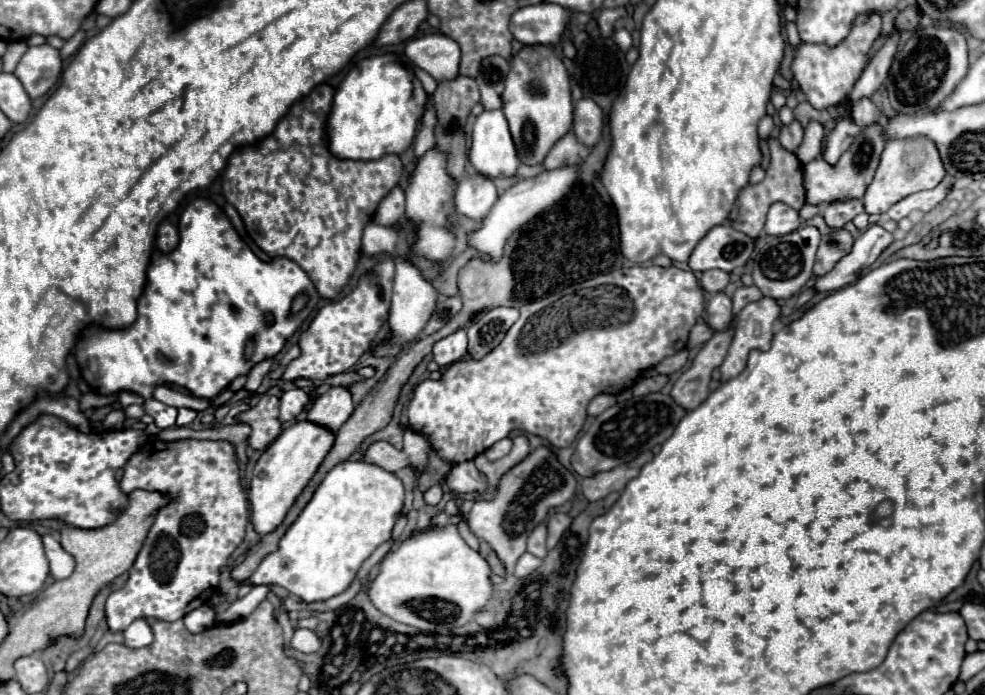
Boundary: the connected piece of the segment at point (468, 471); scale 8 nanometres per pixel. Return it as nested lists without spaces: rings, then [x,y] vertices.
[[[464,461],[464,463],[452,465],[450,471],[442,477],[442,483],[448,485],[450,493],[456,493],[456,495],[486,493],[486,479],[478,473],[478,469],[474,467],[474,461]]]

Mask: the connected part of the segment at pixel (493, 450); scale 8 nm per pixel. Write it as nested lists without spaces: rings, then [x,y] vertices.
[[[506,437],[506,439],[500,439],[498,443],[494,443],[490,449],[486,449],[484,453],[486,453],[486,457],[490,459],[490,461],[496,461],[496,459],[502,459],[504,455],[508,455],[508,451],[512,449],[512,439],[510,437]]]

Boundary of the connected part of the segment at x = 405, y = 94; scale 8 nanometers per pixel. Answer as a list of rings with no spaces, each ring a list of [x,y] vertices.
[[[382,53],[374,57],[366,57],[358,61],[338,85],[334,93],[334,111],[330,111],[330,123],[326,123],[326,131],[330,131],[330,153],[338,155],[338,159],[354,159],[354,161],[372,161],[380,159],[388,153],[400,155],[406,151],[416,135],[420,117],[424,113],[426,91],[416,75],[400,63],[400,59],[392,53]]]

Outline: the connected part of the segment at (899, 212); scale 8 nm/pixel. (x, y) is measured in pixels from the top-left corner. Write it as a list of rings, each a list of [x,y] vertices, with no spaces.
[[[946,175],[938,187],[928,189],[928,191],[918,191],[918,193],[914,193],[914,195],[904,197],[902,201],[898,201],[896,205],[892,205],[892,207],[886,211],[888,217],[894,219],[894,221],[900,221],[902,217],[910,215],[912,211],[922,211],[922,213],[926,213],[926,211],[934,209],[934,207],[936,207],[940,201],[944,201],[944,197],[952,191],[952,183],[954,183],[954,181],[956,181],[956,179],[954,179],[952,175]]]

